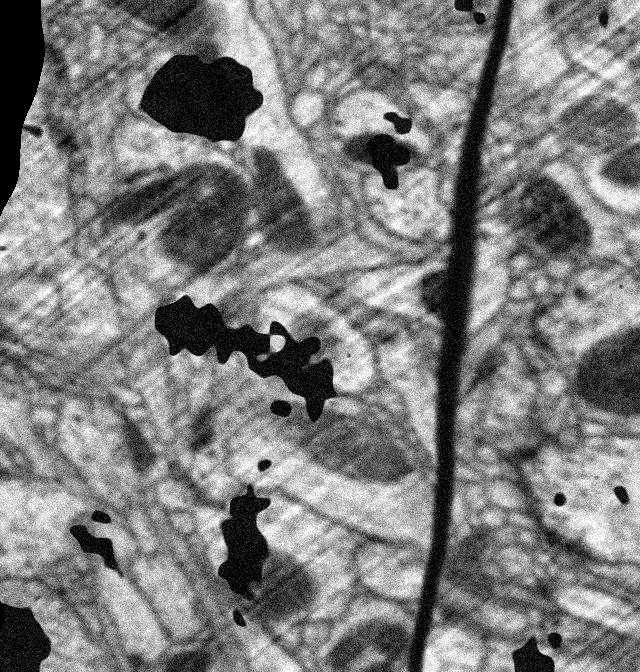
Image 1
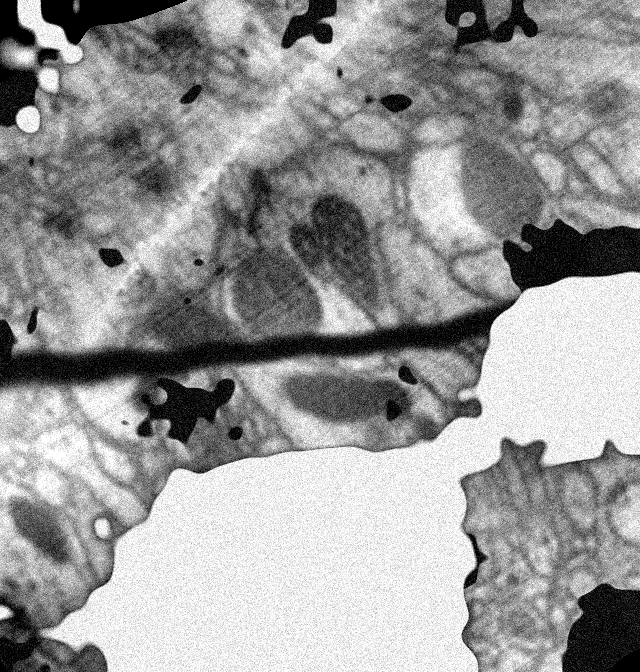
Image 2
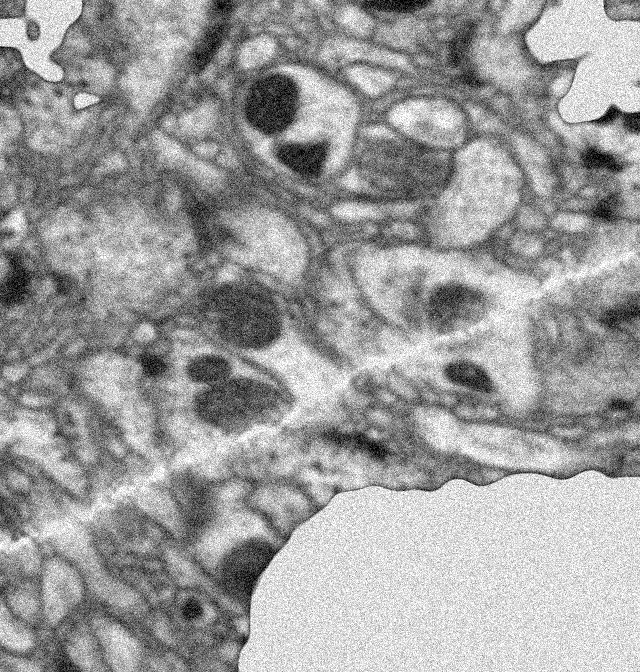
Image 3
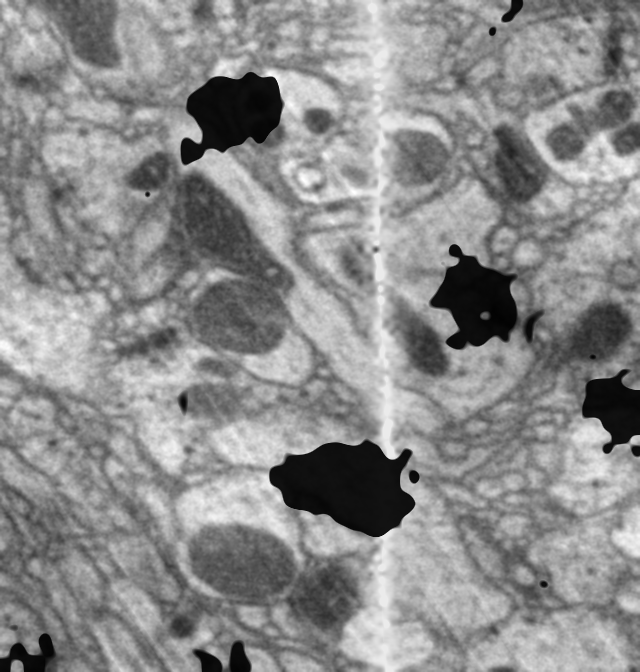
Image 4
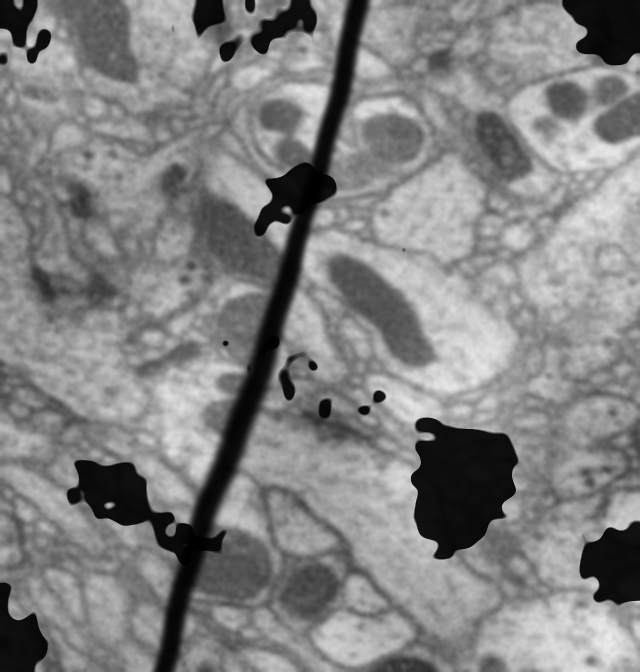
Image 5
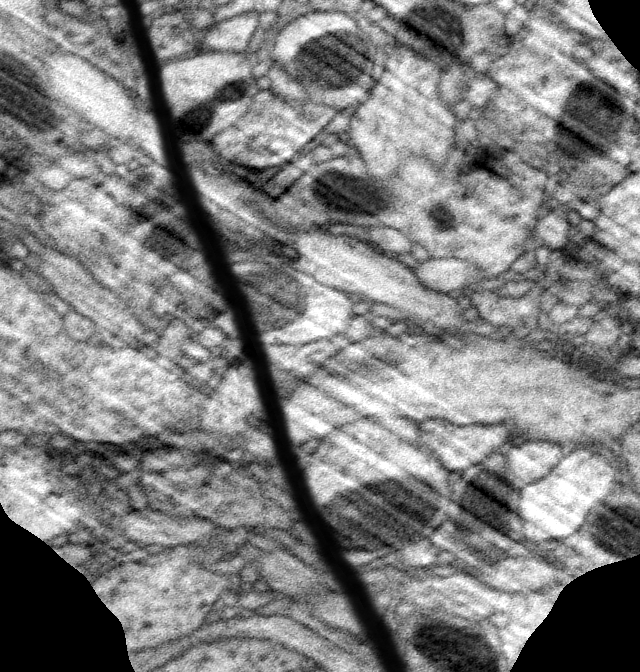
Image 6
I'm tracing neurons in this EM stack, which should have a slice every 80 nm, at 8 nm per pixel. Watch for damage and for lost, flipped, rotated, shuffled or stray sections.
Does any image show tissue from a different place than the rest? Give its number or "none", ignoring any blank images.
none

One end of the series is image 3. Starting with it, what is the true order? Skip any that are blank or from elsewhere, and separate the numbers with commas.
3, 2, 5, 4, 6, 1

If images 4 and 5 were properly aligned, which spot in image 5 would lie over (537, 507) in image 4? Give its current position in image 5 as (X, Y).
(524, 494)

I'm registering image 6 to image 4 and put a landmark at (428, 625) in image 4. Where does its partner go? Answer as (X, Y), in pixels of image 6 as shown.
(582, 455)

